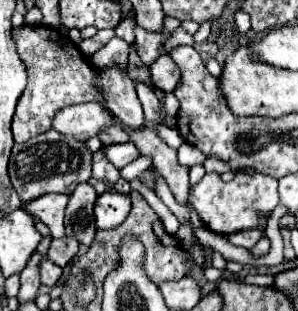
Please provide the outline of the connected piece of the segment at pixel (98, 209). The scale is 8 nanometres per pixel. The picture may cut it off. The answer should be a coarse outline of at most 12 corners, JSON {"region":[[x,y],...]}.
{"region":[[102,193],[94,205],[96,229],[118,227],[130,197]]}

